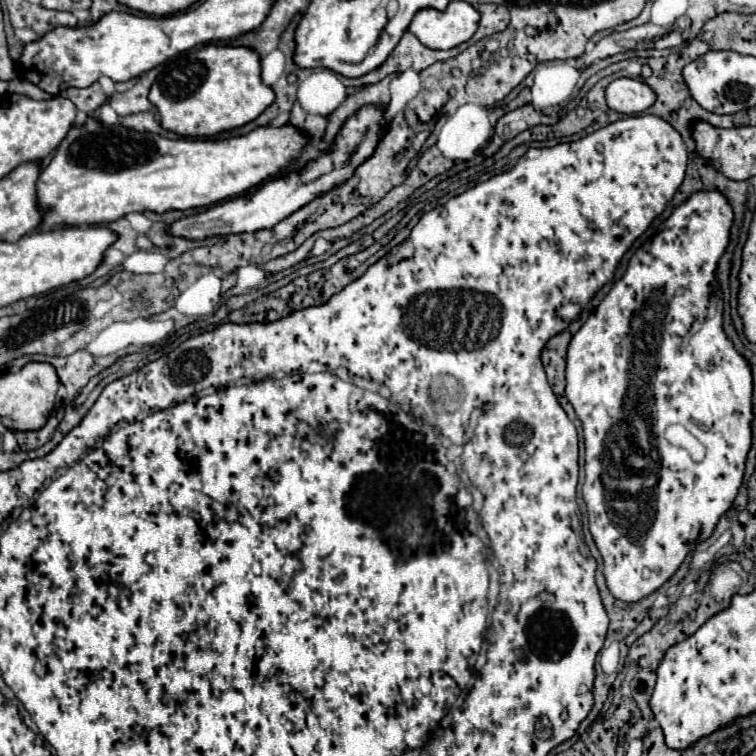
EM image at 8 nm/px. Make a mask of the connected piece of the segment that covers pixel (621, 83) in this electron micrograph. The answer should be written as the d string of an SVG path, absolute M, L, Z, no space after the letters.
M622 77L608 85L606 101L608 101L610 109L614 109L618 113L634 115L634 113L640 113L640 111L652 107L656 103L656 93L650 85L646 85L640 79Z

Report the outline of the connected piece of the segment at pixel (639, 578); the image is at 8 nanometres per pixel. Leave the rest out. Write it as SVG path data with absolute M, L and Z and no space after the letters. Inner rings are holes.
M702 191L702 193L694 193L694 197L690 197L686 203L682 203L680 207L676 207L672 211L672 215L666 219L666 223L662 225L660 233L654 237L652 247L648 249L638 249L630 263L628 269L624 273L624 277L620 281L614 283L614 287L610 289L610 293L602 299L602 303L598 305L598 309L588 317L588 321L580 327L580 331L574 335L570 347L568 347L568 365L566 365L566 397L570 399L578 419L582 421L582 431L584 431L584 445L586 445L586 463L584 463L584 485L582 485L582 497L584 503L588 507L588 519L590 519L590 533L596 541L596 547L604 559L604 577L606 577L606 585L610 589L610 593L626 603L634 603L644 599L646 595L654 593L662 583L666 583L676 569L680 567L680 563L684 561L684 557L694 549L694 543L704 541L712 535L718 519L730 509L740 485L742 485L742 477L744 477L744 463L746 463L746 455L748 449L752 445L752 373L750 367L746 363L746 359L742 355L736 353L732 341L724 335L722 329L722 297L718 287L714 285L714 269L718 259L722 257L722 253L726 251L728 239L730 239L730 227L732 227L732 209L726 201L726 197L720 191ZM672 423L680 423L684 427L690 429L690 433L706 447L706 457L702 463L694 463L690 453L686 449L674 447L664 439L664 431L668 425ZM628 459L652 459L652 461L640 461L638 465L628 465ZM614 469L636 469L636 485L650 485L652 489L646 493L638 493L638 495L628 495L622 491L624 485L620 485L620 475L616 477L612 471Z

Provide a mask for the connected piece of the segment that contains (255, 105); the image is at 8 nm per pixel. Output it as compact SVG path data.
M204 45L166 61L148 99L160 115L162 129L182 137L212 137L254 121L274 101L274 91L260 79L260 57L256 51Z

